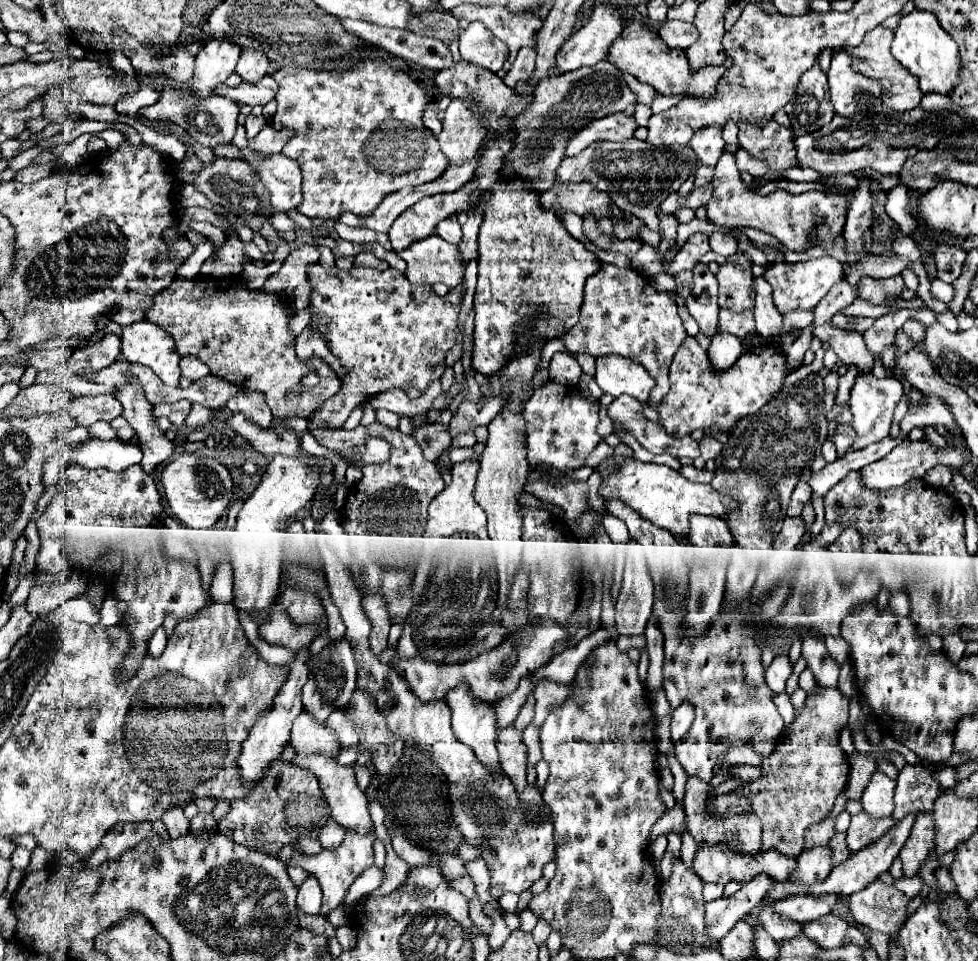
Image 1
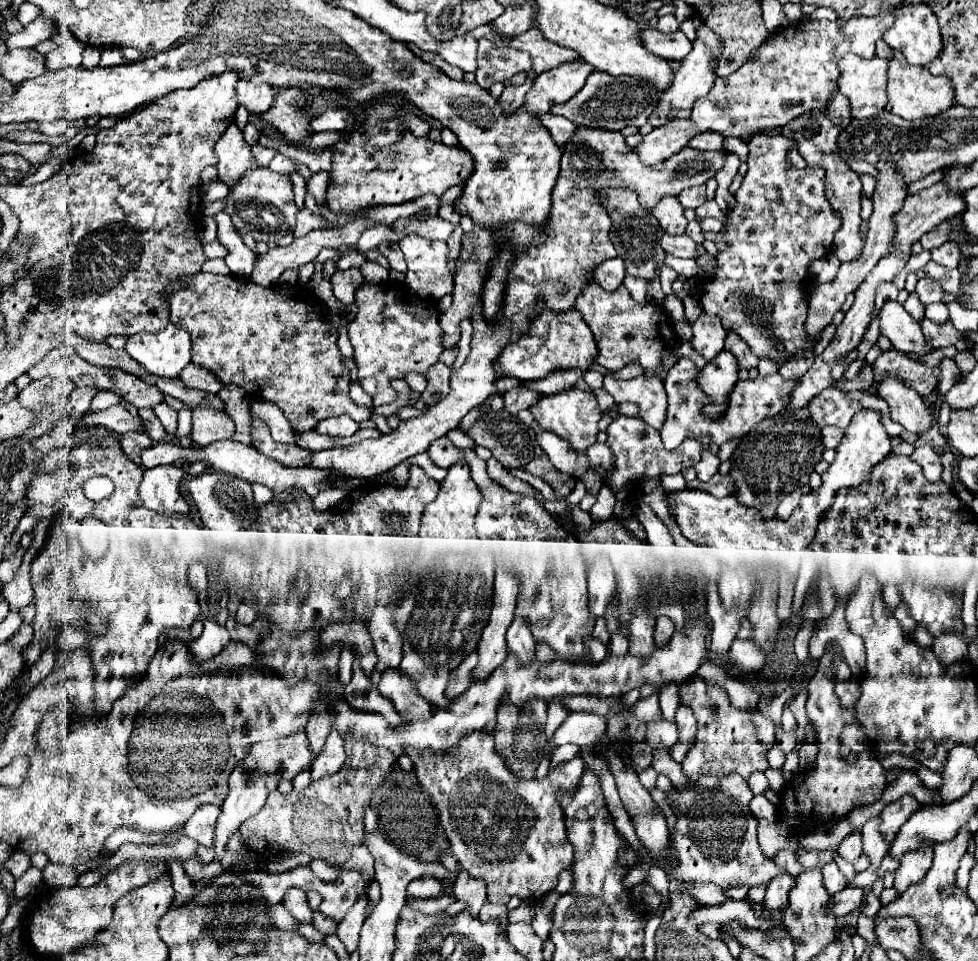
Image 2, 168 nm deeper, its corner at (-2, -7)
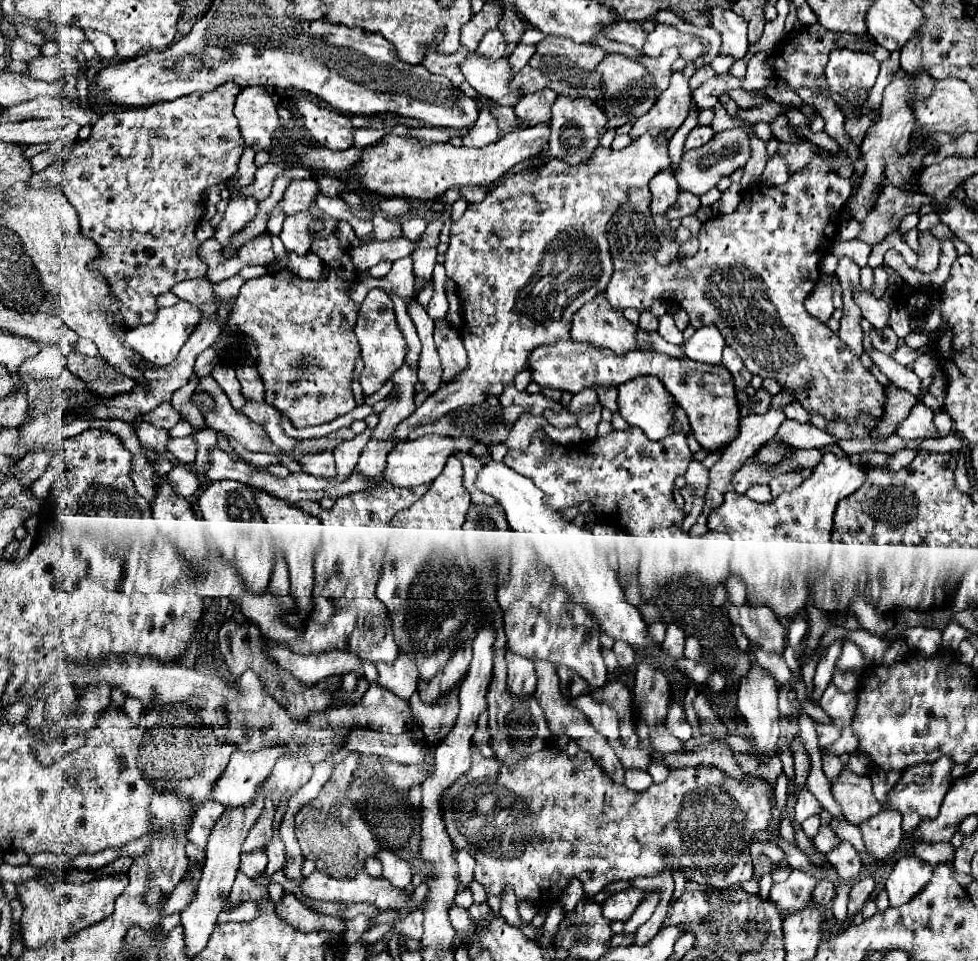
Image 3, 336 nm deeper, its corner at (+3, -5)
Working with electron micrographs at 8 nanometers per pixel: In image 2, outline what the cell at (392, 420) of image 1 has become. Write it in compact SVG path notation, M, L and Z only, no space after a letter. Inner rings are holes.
M203 271L195 275L181 275L179 283L181 289L167 291L165 299L171 311L171 323L191 335L191 361L215 373L223 385L243 387L249 395L253 395L255 391L261 399L277 405L297 433L311 431L321 419L327 417L349 415L357 423L371 419L371 409L359 407L351 401L351 377L349 371L341 365L337 333L333 327L321 321L323 311L317 307L315 299L305 289L291 285L275 285L273 289L259 287L257 283L247 279L237 279L233 275L221 277Z

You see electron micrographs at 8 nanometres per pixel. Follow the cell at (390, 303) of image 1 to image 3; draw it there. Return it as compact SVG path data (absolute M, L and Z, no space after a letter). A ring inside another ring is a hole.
M372 289L366 295L366 299L362 301L362 311L358 315L358 323L354 327L354 333L360 343L362 361L364 361L360 385L364 389L364 395L372 395L392 377L394 371L398 371L402 367L404 355L406 355L406 339L396 323L392 299L386 293L382 293L380 289Z

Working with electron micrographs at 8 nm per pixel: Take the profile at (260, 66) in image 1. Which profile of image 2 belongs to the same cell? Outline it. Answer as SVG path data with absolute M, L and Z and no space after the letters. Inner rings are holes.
M247 79L237 81L237 95L239 95L239 103L245 105L251 115L259 115L267 111L275 101L275 89L271 85L265 83L257 85Z

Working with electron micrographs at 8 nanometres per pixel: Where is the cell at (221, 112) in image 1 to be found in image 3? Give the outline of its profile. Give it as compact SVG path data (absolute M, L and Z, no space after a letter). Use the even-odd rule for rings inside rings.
M228 183L228 191L230 191L232 201L224 213L224 221L220 223L214 235L222 247L232 247L232 237L240 233L254 219L256 209L258 209L256 199L242 195L238 185Z

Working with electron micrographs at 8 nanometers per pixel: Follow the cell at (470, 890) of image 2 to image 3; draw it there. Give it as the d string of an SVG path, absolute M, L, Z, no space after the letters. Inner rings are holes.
M456 851L456 863L458 863L458 877L464 885L468 885L468 881L472 879L472 869L474 869L474 857L468 851Z

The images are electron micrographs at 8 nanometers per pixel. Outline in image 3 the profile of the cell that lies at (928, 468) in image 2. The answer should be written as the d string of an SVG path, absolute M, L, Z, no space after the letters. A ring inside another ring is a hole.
M903 449L897 451L896 453L892 453L890 455L890 461L886 461L886 463L882 463L880 467L886 467L886 469L902 469L906 467L906 465L910 465L910 463L914 460L914 457L917 455L916 450L912 449Z

